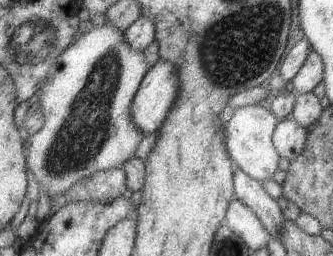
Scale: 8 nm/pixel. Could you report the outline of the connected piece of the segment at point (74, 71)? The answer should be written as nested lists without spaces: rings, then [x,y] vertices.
[[[109,21],[101,27],[94,26],[61,52],[38,90],[39,105],[45,117],[43,127],[27,139],[29,171],[35,175],[39,190],[48,193],[50,198],[61,195],[75,183],[81,183],[99,171],[121,168],[127,159],[135,156],[139,143],[146,135],[133,125],[129,107],[147,70],[143,52],[133,49],[119,28]]]

